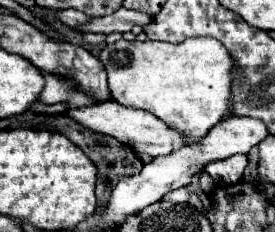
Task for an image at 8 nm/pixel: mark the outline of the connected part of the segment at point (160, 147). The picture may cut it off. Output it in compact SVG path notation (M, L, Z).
M106 100L106 102L100 102L96 106L88 106L88 108L80 108L80 110L70 110L68 114L76 122L80 122L82 126L86 126L94 132L112 136L112 138L116 138L116 140L120 140L120 142L124 142L124 144L128 144L128 146L132 146L138 152L144 152L148 156L170 154L174 150L180 150L186 144L186 140L182 140L182 134L174 132L174 128L170 128L166 122L154 118L148 112L142 112L136 108L126 108L114 100Z

